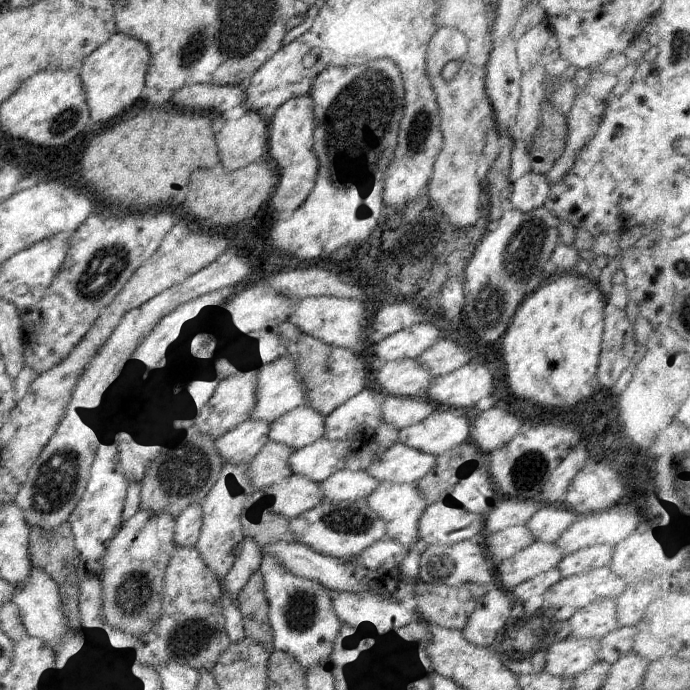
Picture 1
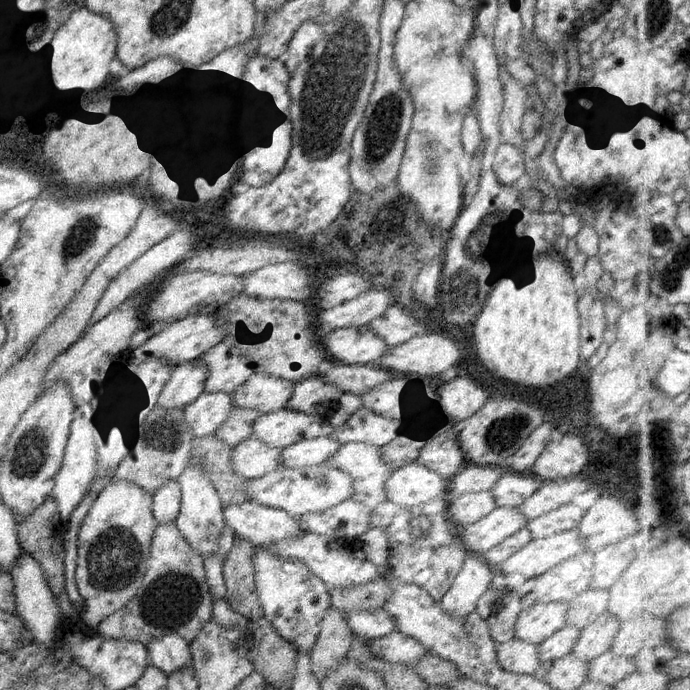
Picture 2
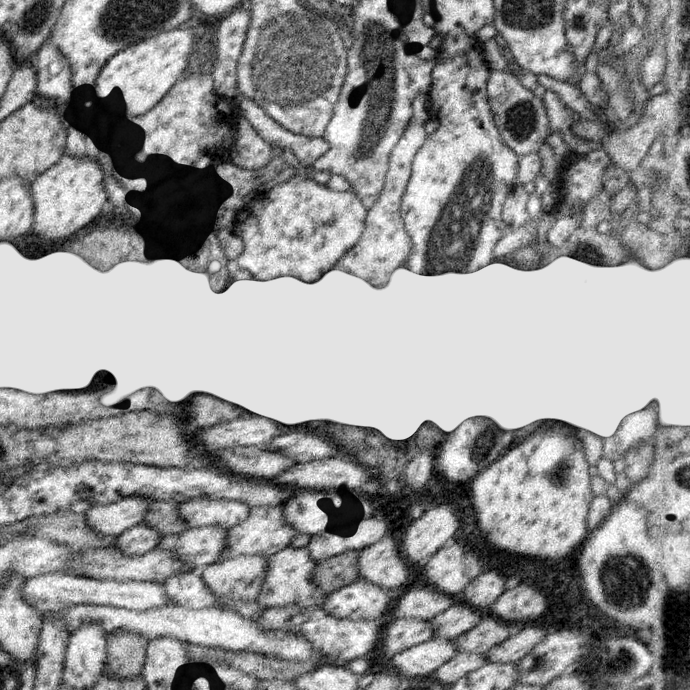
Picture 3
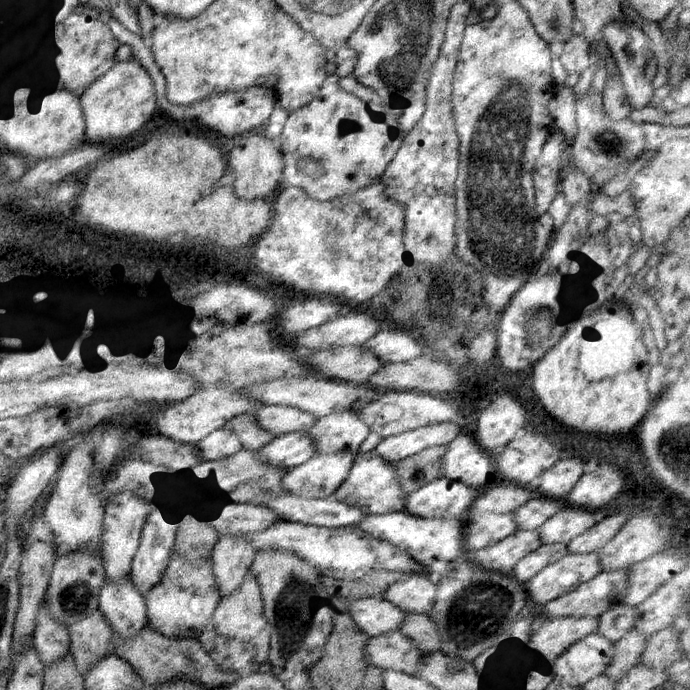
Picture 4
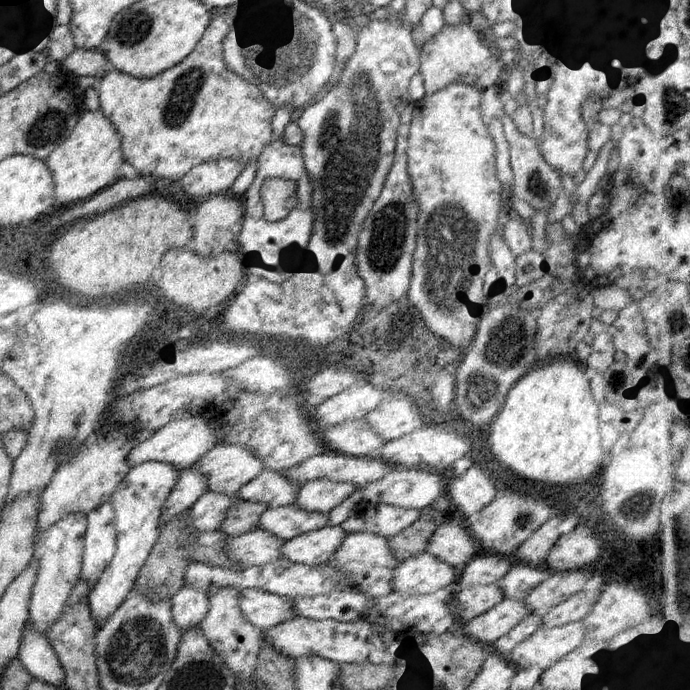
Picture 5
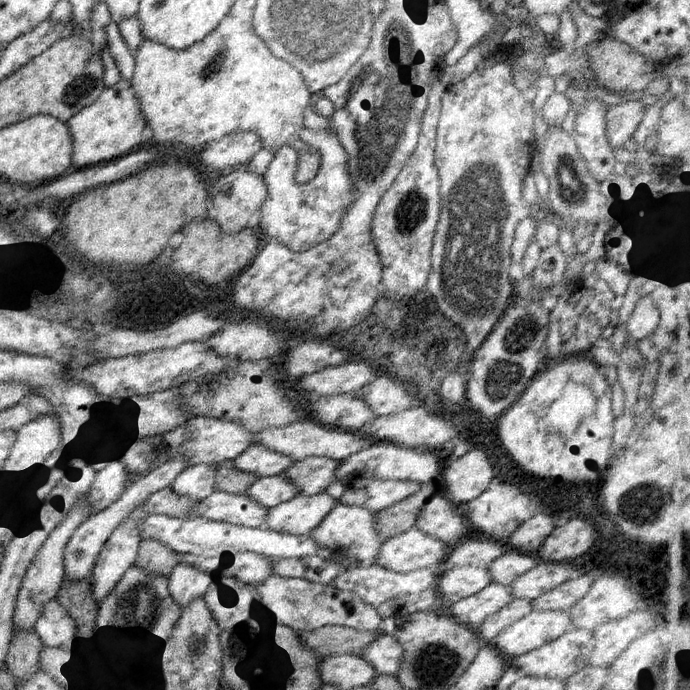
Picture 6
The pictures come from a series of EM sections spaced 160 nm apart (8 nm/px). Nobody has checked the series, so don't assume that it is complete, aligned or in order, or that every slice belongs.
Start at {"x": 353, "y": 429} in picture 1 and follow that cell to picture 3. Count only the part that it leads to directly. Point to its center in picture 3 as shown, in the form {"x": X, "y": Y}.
{"x": 265, "y": 534}

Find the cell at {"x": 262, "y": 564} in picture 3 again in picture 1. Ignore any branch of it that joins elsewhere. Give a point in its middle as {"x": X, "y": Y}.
{"x": 346, "y": 486}

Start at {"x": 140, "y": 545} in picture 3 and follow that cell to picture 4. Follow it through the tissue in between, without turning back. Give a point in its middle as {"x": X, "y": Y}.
{"x": 222, "y": 444}

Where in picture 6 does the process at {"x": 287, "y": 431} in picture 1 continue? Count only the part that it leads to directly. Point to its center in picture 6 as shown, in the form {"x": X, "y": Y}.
{"x": 256, "y": 461}

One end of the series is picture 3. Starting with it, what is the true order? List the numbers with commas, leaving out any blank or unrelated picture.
3, 4, 6, 5, 2, 1

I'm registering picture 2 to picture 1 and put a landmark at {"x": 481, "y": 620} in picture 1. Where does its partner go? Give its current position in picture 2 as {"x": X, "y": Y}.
{"x": 462, "y": 579}

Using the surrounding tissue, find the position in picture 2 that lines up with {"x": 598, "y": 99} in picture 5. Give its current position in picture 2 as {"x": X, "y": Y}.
{"x": 582, "y": 17}

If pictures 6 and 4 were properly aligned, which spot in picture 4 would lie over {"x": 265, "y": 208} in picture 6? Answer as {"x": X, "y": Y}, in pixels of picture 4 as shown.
{"x": 290, "y": 158}

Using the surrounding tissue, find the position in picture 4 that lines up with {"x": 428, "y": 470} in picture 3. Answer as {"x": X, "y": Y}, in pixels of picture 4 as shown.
{"x": 483, "y": 374}

